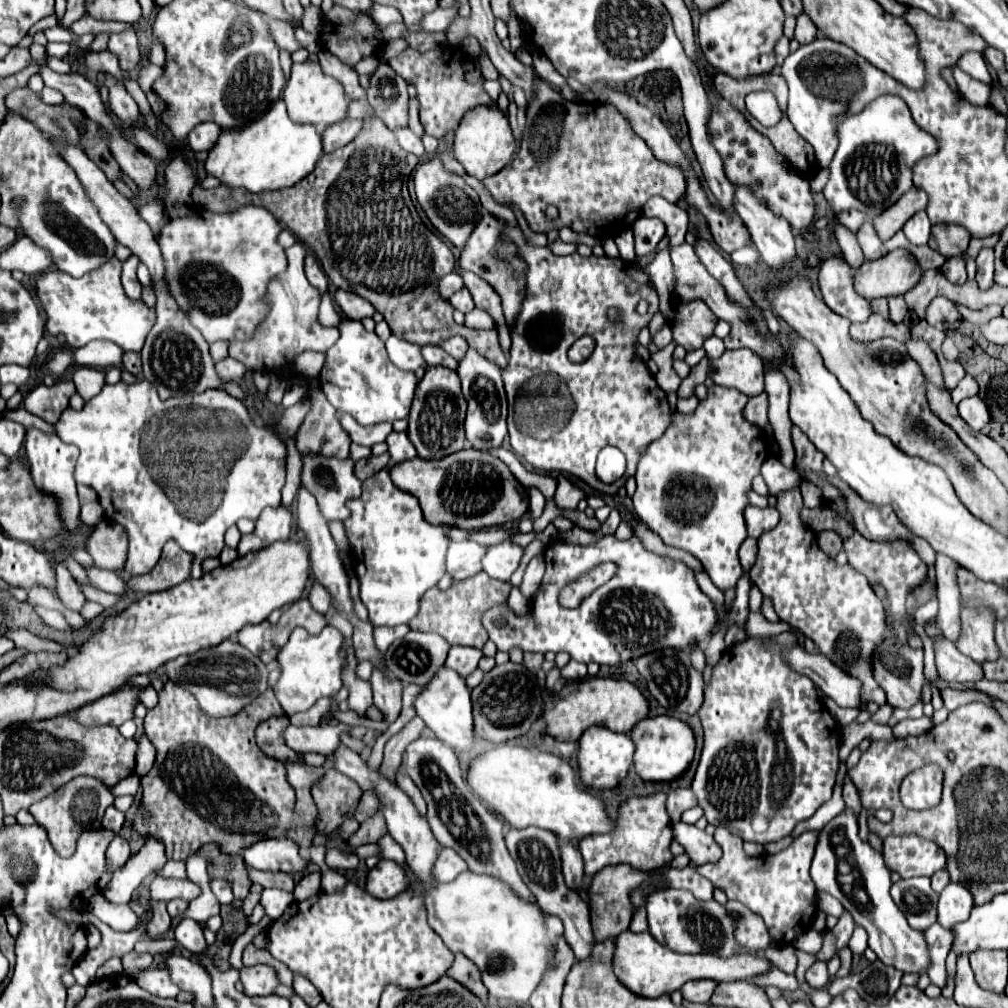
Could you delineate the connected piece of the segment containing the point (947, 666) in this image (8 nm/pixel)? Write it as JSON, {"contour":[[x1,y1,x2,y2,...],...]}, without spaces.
{"contour":[[941,637,933,639,933,649,935,649,935,663,937,663,937,673,945,681,979,681,983,677,981,667,967,659,963,653,955,649,955,645]]}

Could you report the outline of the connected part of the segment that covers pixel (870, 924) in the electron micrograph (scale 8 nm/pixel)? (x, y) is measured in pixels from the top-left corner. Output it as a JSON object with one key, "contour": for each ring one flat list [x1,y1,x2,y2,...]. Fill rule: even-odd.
{"contour":[[847,807,819,831,811,865,811,879,817,891,829,893,839,899,841,905,853,915,855,923,869,933,869,947,885,965,895,967,903,973,929,971,933,961,929,957,929,945,925,941,925,935,923,931,909,927,905,915,893,903,889,895,889,869,883,863,883,855,859,837,857,815,853,813,853,809]]}

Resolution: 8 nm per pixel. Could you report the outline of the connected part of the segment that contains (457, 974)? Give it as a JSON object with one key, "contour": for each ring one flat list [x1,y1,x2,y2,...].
{"contour":[[455,953,455,961,453,961,451,969,447,971,447,975,451,975,459,983,463,983,471,991,475,991,475,995,479,995,481,999,487,995,487,989,483,987,483,981,479,979,479,969,463,953]]}

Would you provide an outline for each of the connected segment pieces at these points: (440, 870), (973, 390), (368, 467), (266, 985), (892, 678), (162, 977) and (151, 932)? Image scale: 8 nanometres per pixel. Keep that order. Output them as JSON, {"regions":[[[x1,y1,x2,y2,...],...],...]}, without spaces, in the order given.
{"regions":[[[441,849,433,867,433,877,437,881,453,881,463,871,467,871,467,863,455,851]],[[965,375,965,377,959,381,959,385,951,391,951,397,953,397,953,403,955,403,955,405,957,405,959,401,967,399,967,397,973,397,973,395,977,395,977,383,975,383,975,379,973,379,971,375]],[[381,455,381,457,369,457,369,459,363,459,359,463,355,463,355,475,365,481,369,479,371,475,375,475,379,469,387,467,389,465,389,455]],[[269,965,243,967,241,983,245,987,245,995,271,995,279,987,277,971]],[[891,641,883,643,875,651,875,679,887,693,887,703,895,709,911,709,913,705,921,703,921,689,925,685,925,675,923,675,923,651,919,649,909,649,907,645,895,645]],[[147,969,143,975,139,975,137,979,139,987,143,987,145,991,159,995,159,997,177,997,177,993,181,991,173,981,171,981,171,973,167,969]],[[149,901,149,905,153,907,155,915,153,915,151,923,147,925,147,939,155,941,171,929,171,917,165,909,165,901]]]}

